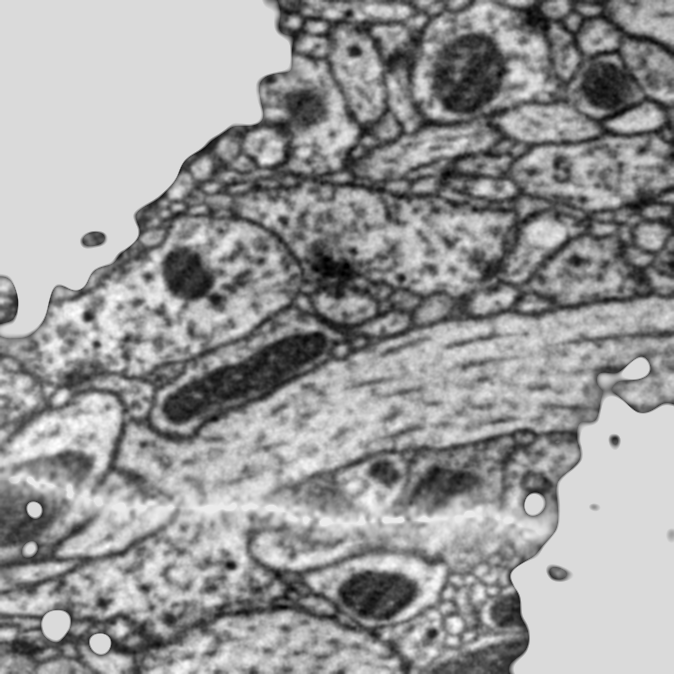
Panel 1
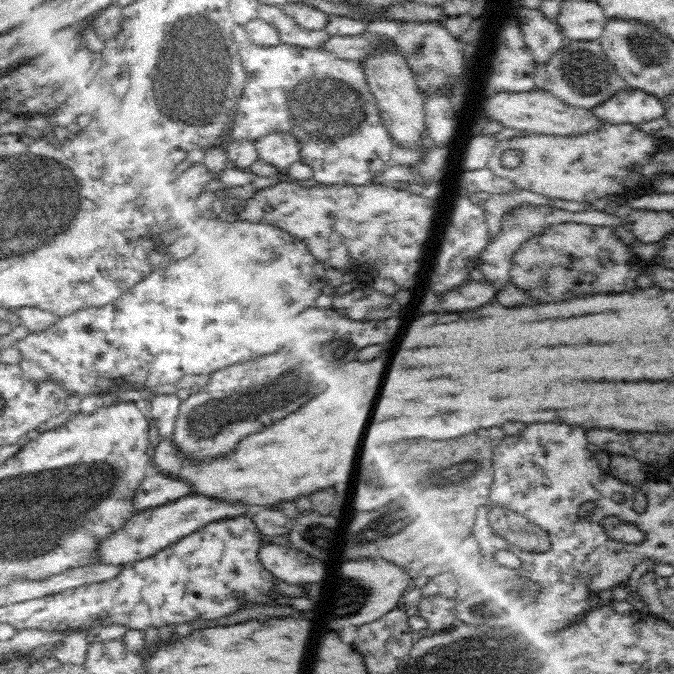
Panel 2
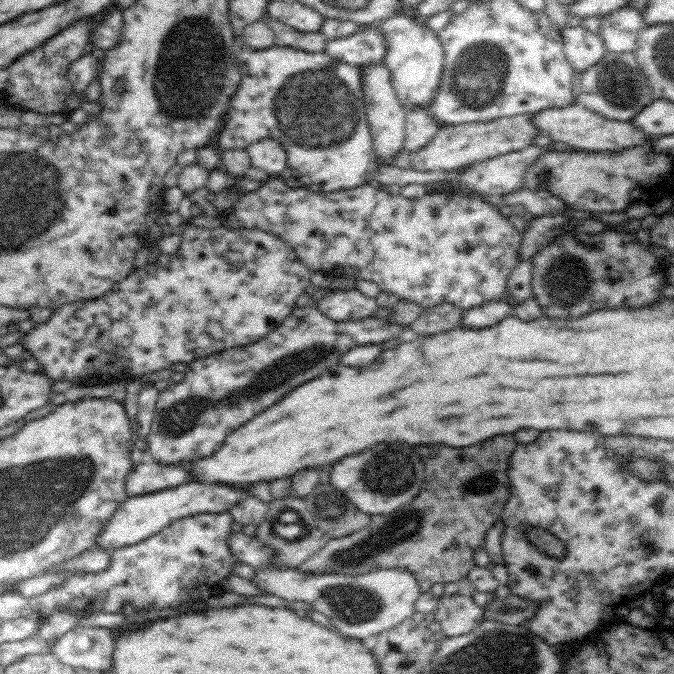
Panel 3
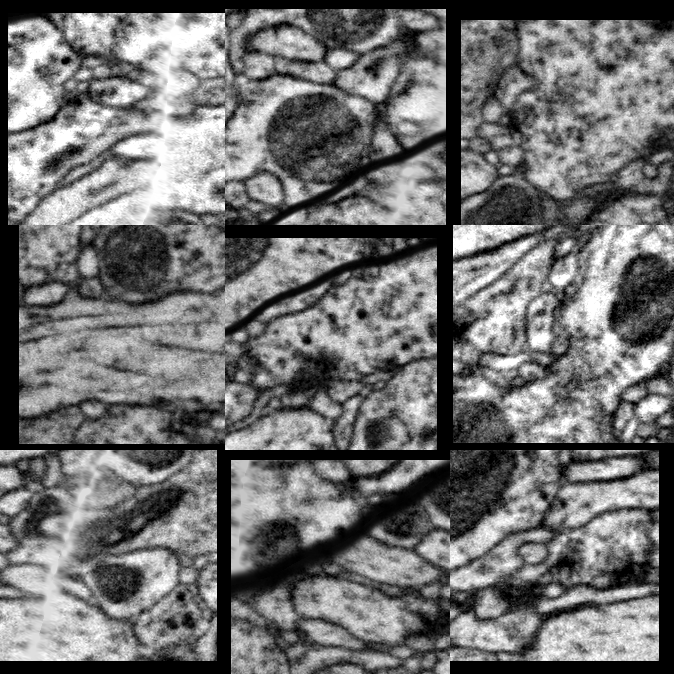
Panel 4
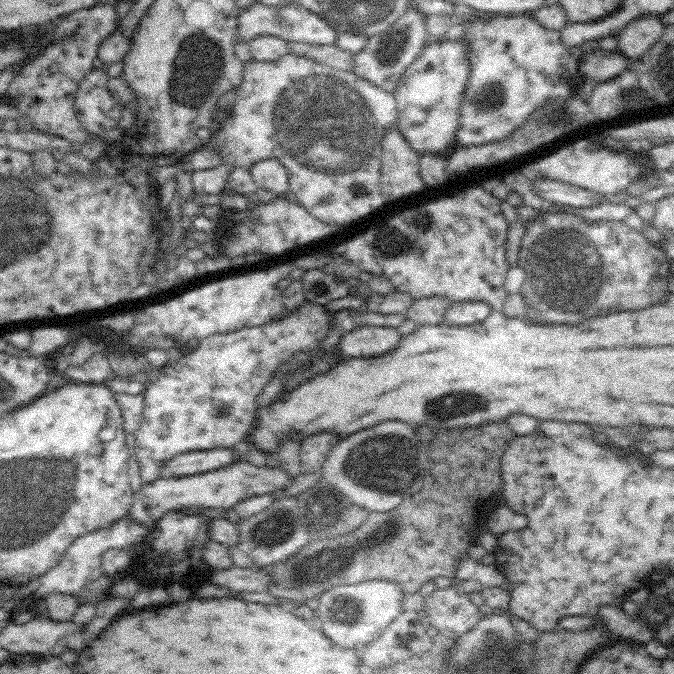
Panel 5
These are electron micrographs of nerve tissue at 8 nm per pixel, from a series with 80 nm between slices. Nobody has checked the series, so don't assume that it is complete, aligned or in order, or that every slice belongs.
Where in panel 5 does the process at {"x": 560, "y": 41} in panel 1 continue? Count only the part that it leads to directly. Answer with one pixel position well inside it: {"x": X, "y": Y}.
{"x": 601, "y": 65}

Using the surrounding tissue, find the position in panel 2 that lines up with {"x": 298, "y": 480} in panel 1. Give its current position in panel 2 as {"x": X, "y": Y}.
{"x": 331, "y": 490}

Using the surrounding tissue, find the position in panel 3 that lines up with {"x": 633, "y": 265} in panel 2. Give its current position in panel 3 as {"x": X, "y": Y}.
{"x": 652, "y": 274}

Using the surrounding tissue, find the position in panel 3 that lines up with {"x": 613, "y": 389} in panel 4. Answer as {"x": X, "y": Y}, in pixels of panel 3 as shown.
{"x": 160, "y": 155}

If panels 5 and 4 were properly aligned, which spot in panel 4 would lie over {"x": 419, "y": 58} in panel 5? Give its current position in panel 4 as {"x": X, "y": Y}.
{"x": 414, "y": 73}

